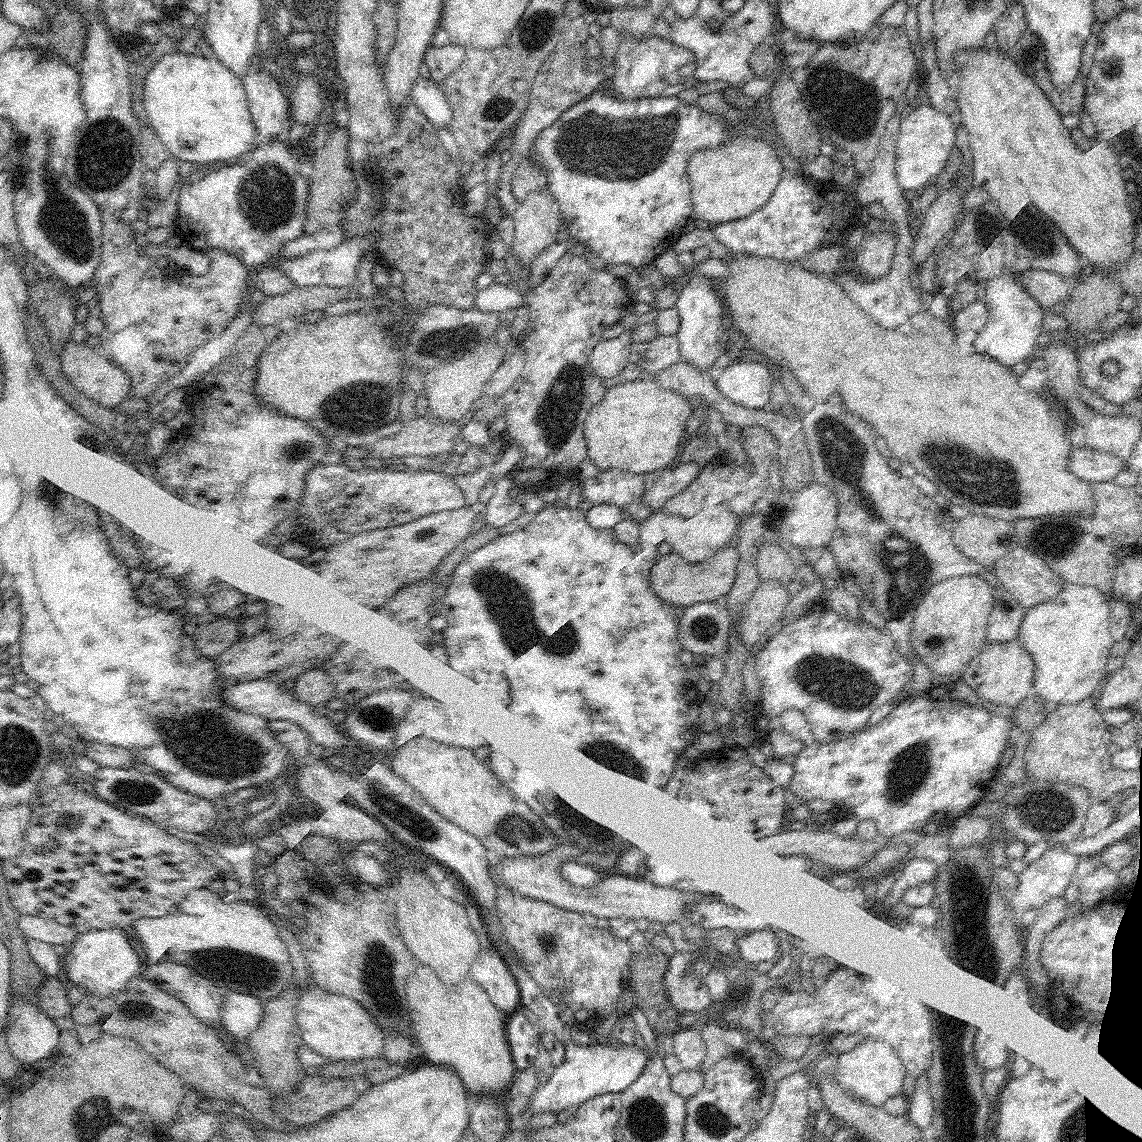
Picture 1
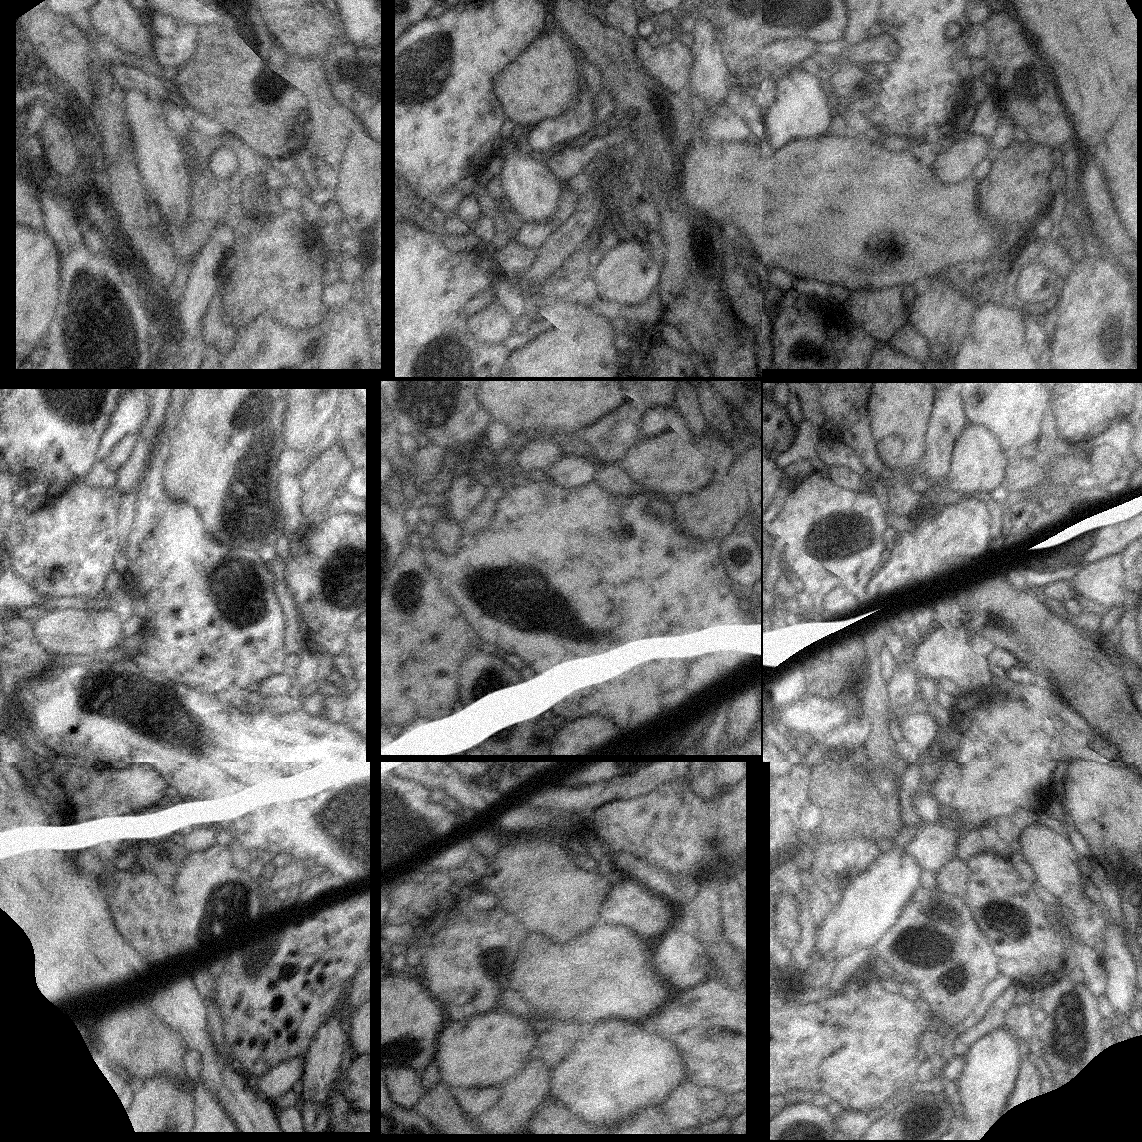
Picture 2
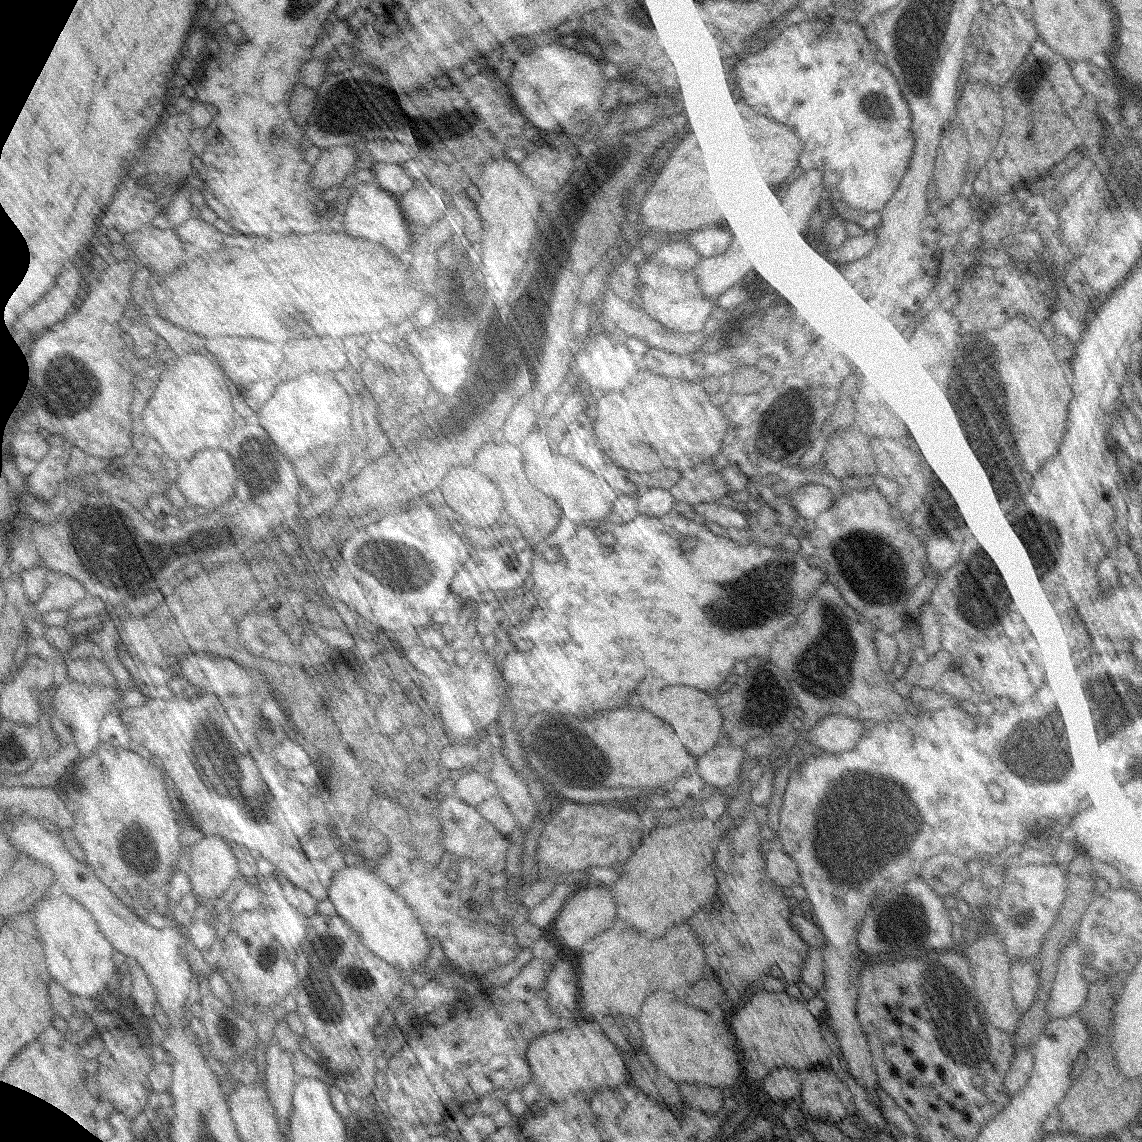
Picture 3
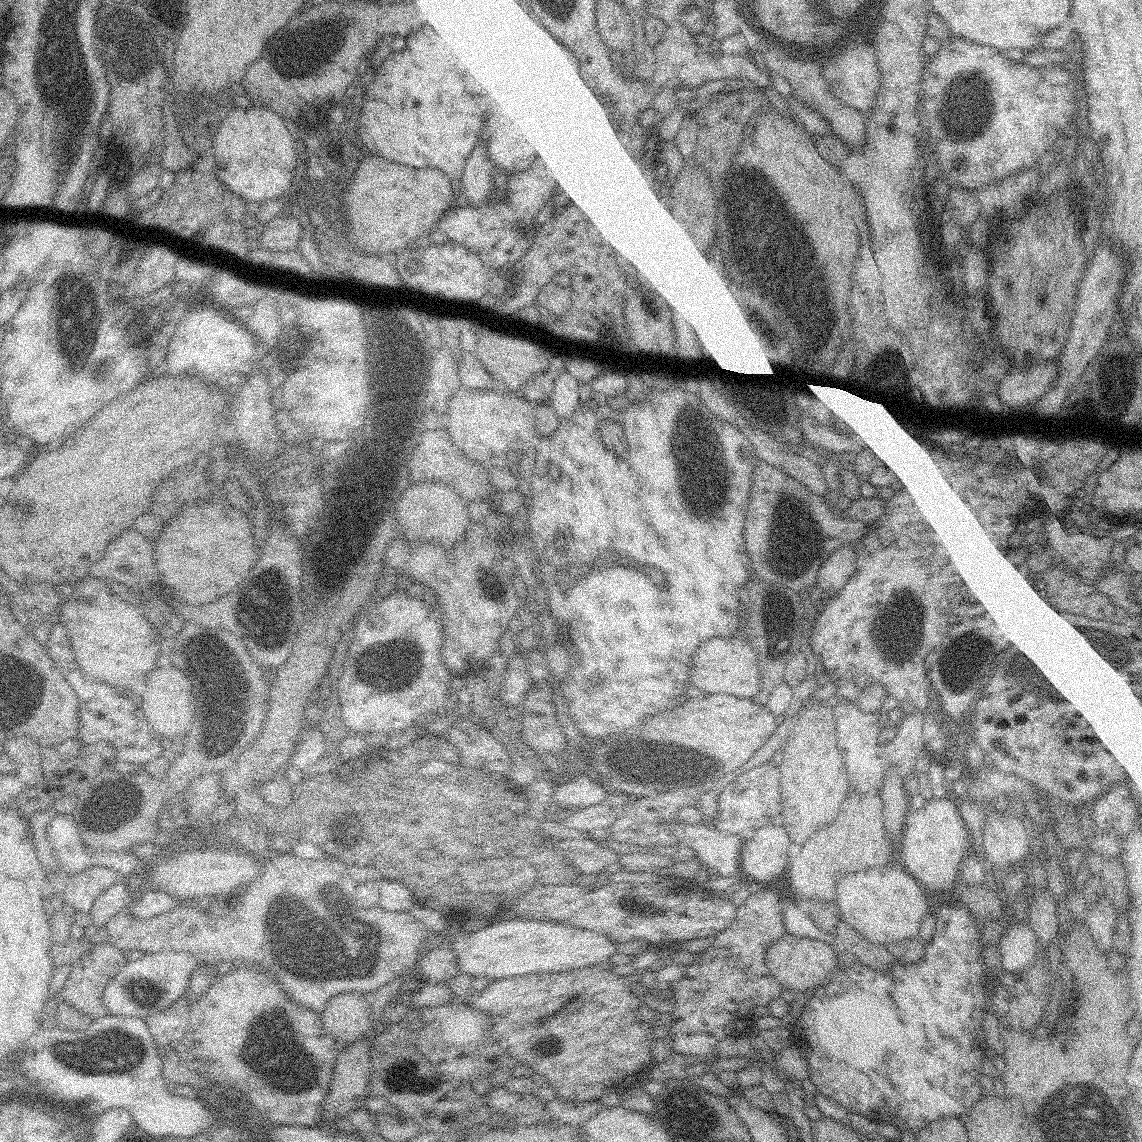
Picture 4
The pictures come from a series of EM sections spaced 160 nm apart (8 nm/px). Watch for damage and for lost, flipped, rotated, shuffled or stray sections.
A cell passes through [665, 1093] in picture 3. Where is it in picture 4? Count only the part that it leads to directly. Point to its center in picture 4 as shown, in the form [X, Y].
[875, 957]

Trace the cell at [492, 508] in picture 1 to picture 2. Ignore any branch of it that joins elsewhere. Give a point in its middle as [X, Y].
[465, 492]

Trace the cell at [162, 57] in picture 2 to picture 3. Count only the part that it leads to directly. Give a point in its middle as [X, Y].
[1100, 88]

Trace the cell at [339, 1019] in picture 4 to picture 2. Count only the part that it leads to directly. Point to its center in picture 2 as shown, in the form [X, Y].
[1051, 855]

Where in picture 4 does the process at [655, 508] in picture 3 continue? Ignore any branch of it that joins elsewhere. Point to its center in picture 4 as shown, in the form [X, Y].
[566, 395]

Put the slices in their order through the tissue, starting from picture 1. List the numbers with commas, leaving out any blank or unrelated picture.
1, 2, 3, 4

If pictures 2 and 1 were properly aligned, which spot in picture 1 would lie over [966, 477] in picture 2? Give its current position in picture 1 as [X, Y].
[999, 691]

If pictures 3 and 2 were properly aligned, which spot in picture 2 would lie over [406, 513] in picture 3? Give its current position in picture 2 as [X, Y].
[822, 489]

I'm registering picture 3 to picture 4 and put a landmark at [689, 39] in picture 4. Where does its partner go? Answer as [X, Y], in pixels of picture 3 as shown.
[1007, 192]

